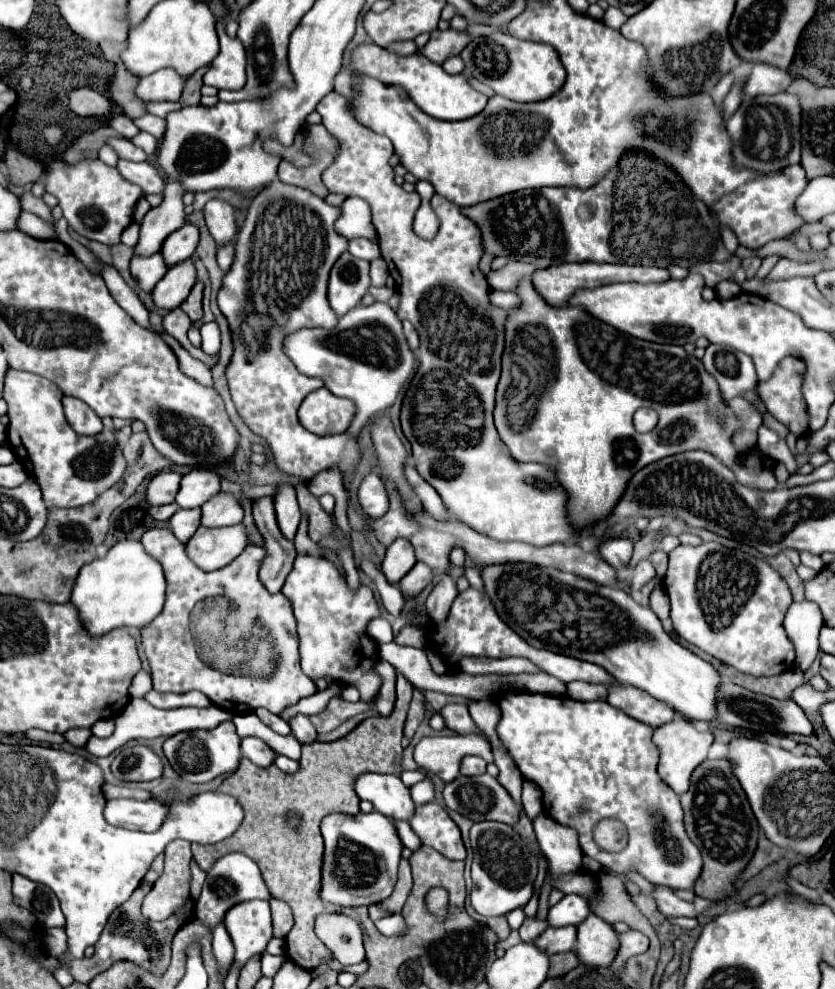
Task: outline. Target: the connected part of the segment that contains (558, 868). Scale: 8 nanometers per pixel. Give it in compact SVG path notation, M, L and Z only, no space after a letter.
M544 812L534 818L534 832L538 844L548 858L550 872L562 874L582 868L582 850L578 846L578 832L568 826L560 826Z

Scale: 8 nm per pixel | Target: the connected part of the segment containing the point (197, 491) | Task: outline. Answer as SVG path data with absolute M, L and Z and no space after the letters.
M194 468L182 476L180 490L176 494L176 504L180 508L200 508L206 500L220 492L220 478L216 470Z

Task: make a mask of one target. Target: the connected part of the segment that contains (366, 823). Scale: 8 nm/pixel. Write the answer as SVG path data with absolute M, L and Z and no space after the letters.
M380 812L370 814L328 814L320 824L324 838L322 888L320 900L344 908L370 906L382 902L382 890L388 890L388 878L396 878L402 856L402 842L392 820Z

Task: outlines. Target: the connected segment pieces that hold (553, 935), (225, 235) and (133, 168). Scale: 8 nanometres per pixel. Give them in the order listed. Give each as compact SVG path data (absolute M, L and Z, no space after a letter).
M574 926L546 928L534 940L534 944L546 954L560 954L560 952L568 952L568 950L574 948L574 938L576 938L576 928Z
M210 200L204 206L206 226L214 236L216 244L226 244L236 236L236 218L234 208L224 200Z
M118 160L116 168L118 168L118 172L120 172L122 178L126 178L132 184L138 184L146 194L156 194L156 192L162 192L162 188L164 188L162 176L148 162Z

